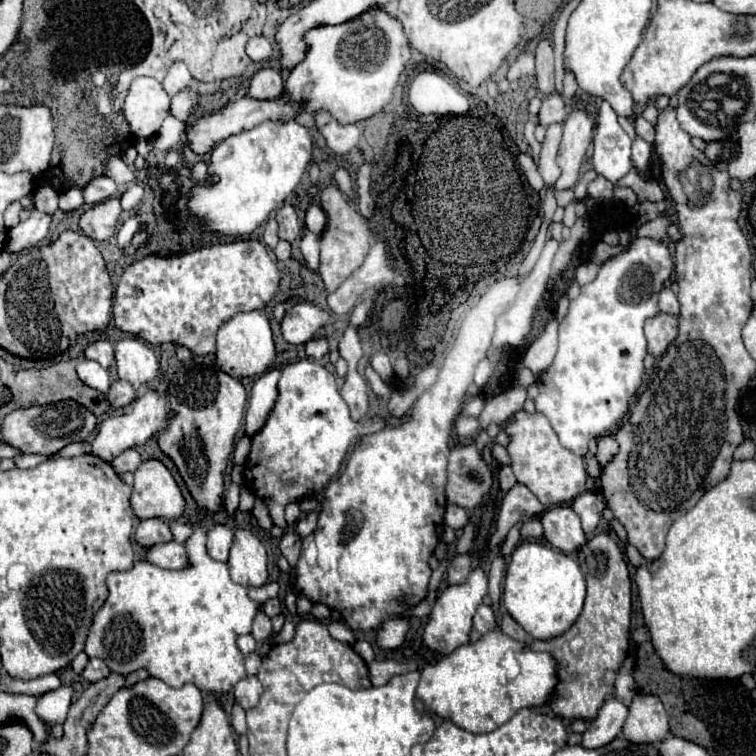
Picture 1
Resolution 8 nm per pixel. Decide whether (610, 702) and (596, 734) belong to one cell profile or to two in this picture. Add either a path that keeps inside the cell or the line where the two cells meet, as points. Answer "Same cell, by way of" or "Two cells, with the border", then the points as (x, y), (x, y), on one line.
Same cell, by way of (598, 733)

